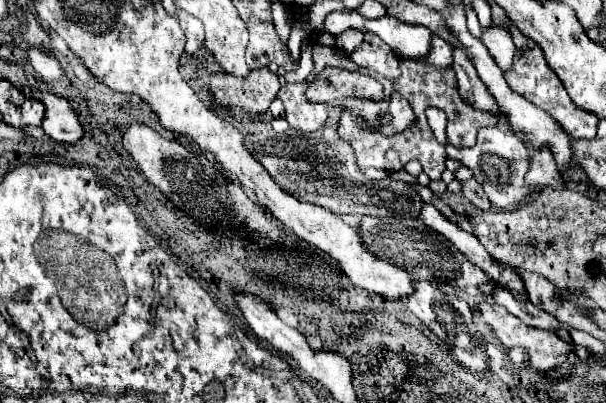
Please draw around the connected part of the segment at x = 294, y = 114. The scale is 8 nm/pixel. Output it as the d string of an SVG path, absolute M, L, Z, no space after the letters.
M302 82L296 86L296 90L280 90L278 96L286 102L286 120L292 128L302 132L316 132L326 126L328 120L328 108L326 104L308 102L304 96L304 90L308 88L308 82Z

